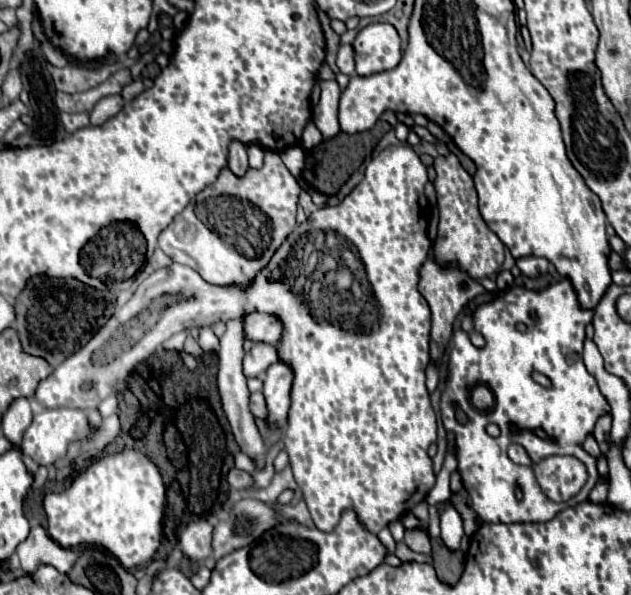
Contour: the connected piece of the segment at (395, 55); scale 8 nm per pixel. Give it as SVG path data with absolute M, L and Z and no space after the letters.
M368 24L354 40L356 72L370 76L376 72L392 70L402 56L400 36L392 24Z

